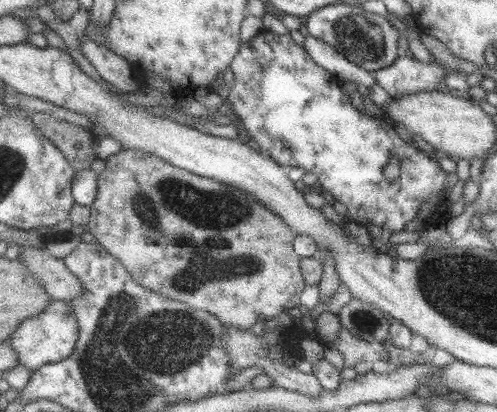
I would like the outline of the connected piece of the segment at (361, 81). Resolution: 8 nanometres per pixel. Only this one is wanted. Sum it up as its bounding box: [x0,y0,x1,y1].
[302,34,375,91]

